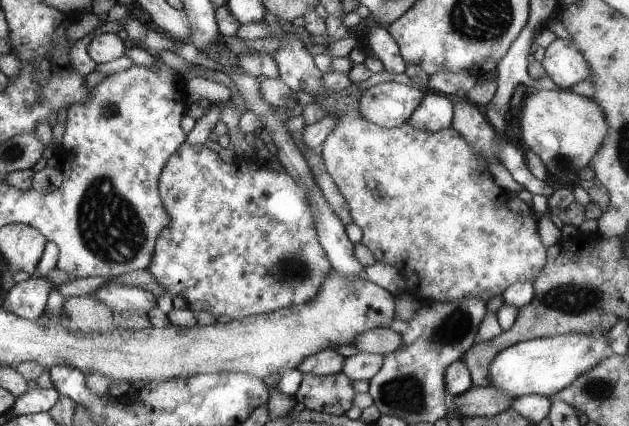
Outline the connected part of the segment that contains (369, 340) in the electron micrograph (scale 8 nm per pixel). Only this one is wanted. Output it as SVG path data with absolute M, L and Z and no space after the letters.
M389 327L368 330L356 337L351 344L351 346L354 346L362 353L376 354L380 357L396 351L401 345L400 334Z

